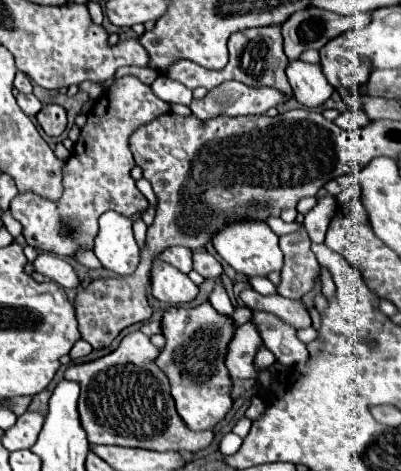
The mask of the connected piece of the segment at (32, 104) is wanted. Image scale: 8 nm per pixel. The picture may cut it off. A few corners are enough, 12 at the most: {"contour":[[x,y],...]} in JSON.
{"contour":[[18,94],[18,106],[36,116],[42,102],[34,94]]}

